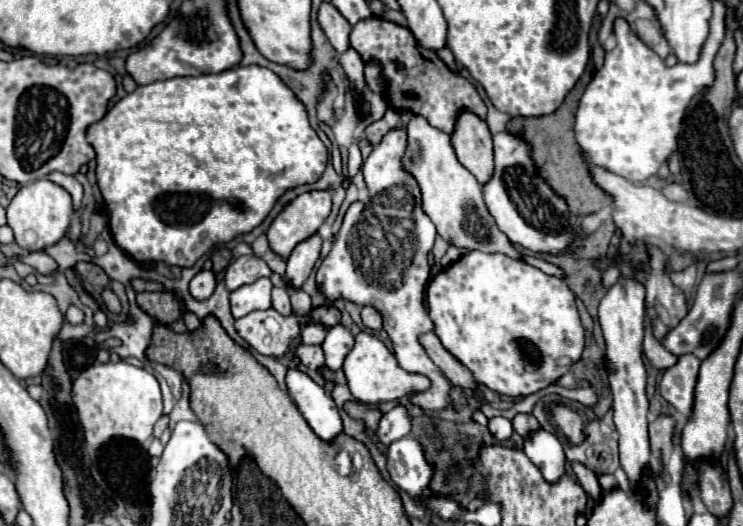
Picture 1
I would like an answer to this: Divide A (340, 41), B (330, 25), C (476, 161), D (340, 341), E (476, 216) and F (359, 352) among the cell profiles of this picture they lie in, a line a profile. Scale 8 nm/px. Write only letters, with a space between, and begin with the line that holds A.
A B
C
D
E
F

